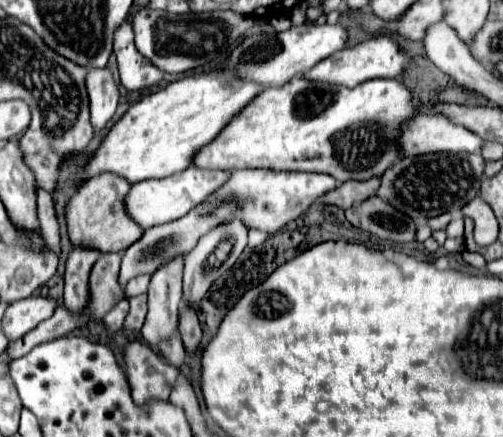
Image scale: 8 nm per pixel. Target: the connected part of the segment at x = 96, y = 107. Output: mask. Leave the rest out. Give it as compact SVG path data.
M99 68L99 70L87 70L85 86L89 94L93 128L95 132L103 132L117 110L119 96L121 96L119 84L115 82L109 68Z

